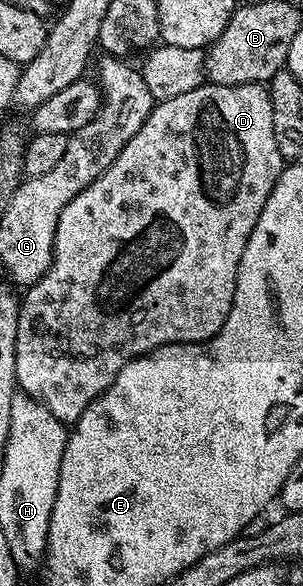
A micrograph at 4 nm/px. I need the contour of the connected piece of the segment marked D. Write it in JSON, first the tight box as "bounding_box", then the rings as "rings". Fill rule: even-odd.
{"bounding_box":[16,82,286,425],"rings":[[[205,82],[201,86],[190,89],[190,93],[182,93],[178,97],[159,100],[153,106],[150,117],[146,119],[142,125],[142,129],[138,129],[138,133],[134,133],[134,137],[130,137],[130,141],[126,141],[122,153],[118,153],[118,157],[112,162],[110,169],[102,172],[89,187],[79,188],[76,196],[64,206],[62,213],[58,217],[58,225],[56,226],[56,233],[52,242],[52,264],[50,265],[50,269],[34,286],[27,288],[23,292],[20,301],[20,312],[18,313],[18,349],[16,350],[17,388],[23,394],[29,395],[31,399],[39,399],[40,402],[44,403],[46,409],[50,409],[50,413],[54,417],[58,417],[58,421],[62,421],[65,425],[71,425],[80,420],[82,413],[86,413],[88,406],[111,385],[114,377],[118,377],[118,373],[122,373],[122,369],[130,361],[134,361],[143,355],[148,355],[151,351],[158,349],[162,345],[170,345],[171,343],[205,343],[206,340],[214,338],[222,329],[222,325],[232,308],[236,278],[238,277],[238,265],[242,261],[242,253],[246,249],[246,241],[250,241],[250,233],[254,233],[254,225],[258,225],[258,217],[262,217],[262,209],[266,209],[266,197],[270,197],[270,193],[274,189],[278,177],[284,172],[285,166],[286,161],[278,149],[278,140],[274,137],[274,109],[270,105],[268,88],[265,84],[243,83],[242,85],[218,85],[217,83]]]}

